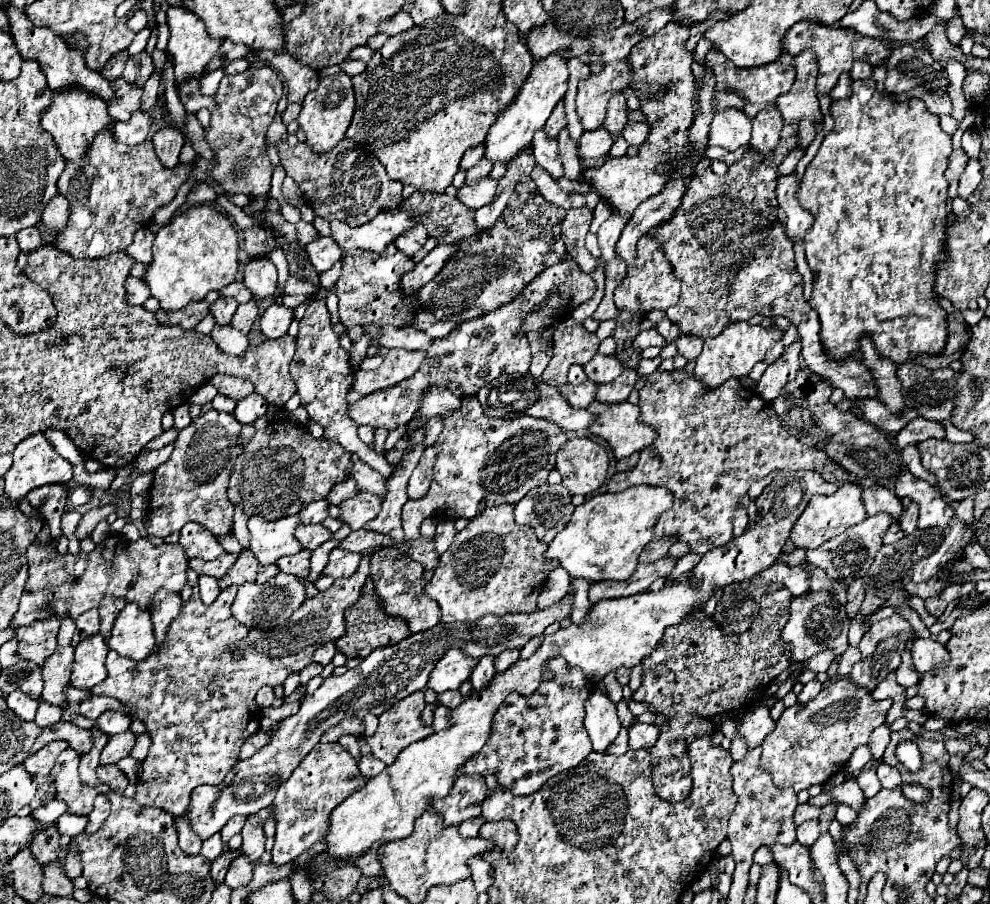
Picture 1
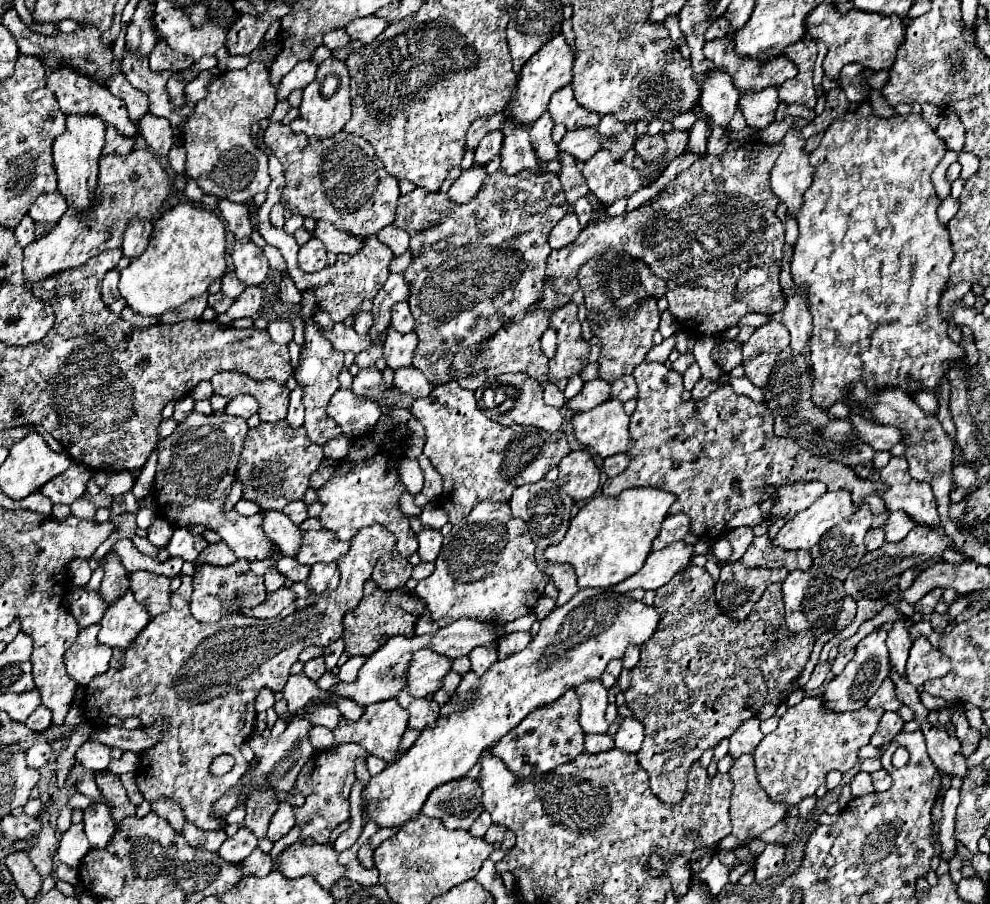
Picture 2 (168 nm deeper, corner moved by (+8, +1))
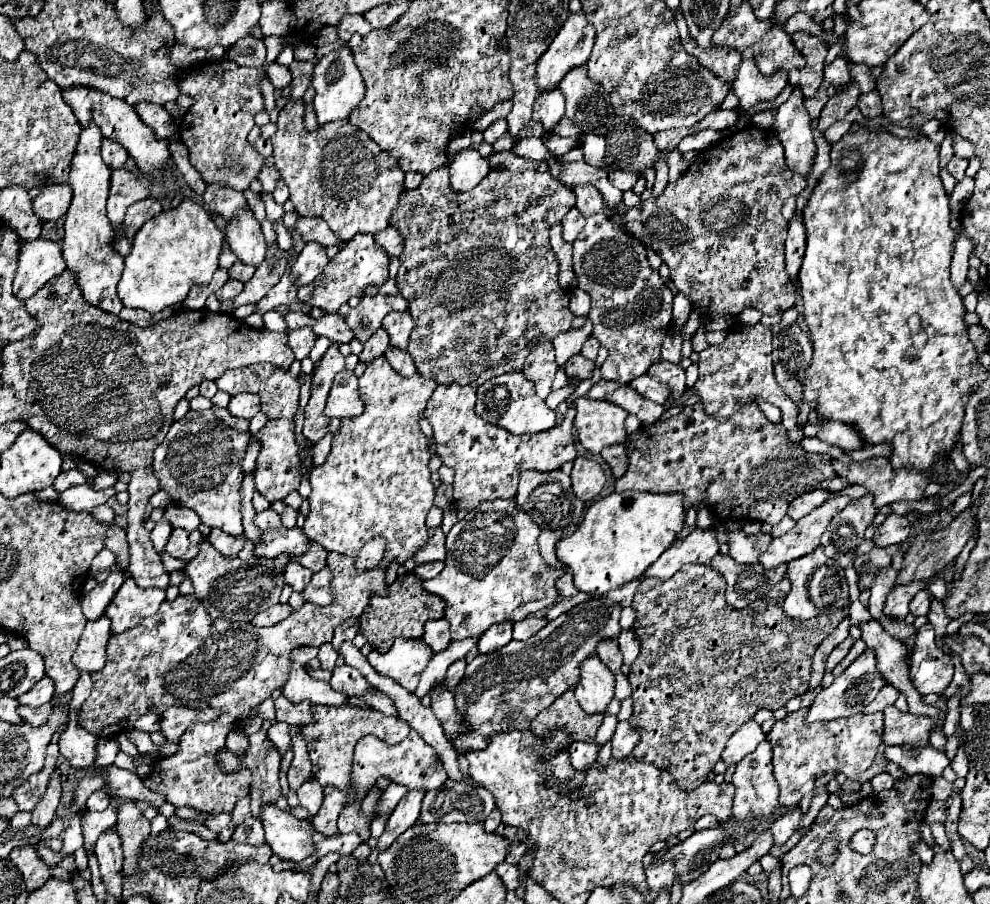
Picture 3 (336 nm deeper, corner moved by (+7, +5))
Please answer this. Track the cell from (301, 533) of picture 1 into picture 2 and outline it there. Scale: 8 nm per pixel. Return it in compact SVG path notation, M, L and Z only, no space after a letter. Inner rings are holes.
M265 512L263 530L279 546L283 556L293 556L297 550L301 550L301 534L305 532L289 522L283 512Z

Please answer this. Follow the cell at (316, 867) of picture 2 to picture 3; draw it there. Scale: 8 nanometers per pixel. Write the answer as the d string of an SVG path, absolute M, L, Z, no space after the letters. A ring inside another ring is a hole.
M262 806L262 824L266 830L266 842L272 846L274 854L282 860L302 862L312 854L312 828L306 820L296 820L290 812L278 806Z

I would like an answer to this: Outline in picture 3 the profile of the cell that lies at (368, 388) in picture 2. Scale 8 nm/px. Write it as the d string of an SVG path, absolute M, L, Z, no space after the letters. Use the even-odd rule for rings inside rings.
M384 356L376 358L358 382L360 396L366 402L366 408L358 418L340 420L340 428L334 434L332 450L326 462L322 466L310 468L310 512L302 530L312 542L318 542L328 552L338 552L352 558L368 540L382 536L386 540L386 552L378 566L386 570L386 566L390 566L390 562L394 560L398 564L404 564L428 540L426 514L434 506L436 488L430 482L430 452L428 440L420 432L420 420L424 418L426 402L430 400L438 384L432 378L420 376L418 372L410 378L396 374L396 370L386 362Z

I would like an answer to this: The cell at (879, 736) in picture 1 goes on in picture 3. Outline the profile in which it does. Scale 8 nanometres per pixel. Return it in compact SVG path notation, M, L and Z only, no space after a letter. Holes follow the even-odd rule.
M896 706L884 710L884 736L882 740L892 746L928 746L930 732L934 726L944 726L946 710L940 712L938 720L928 716L914 716L910 712L900 712Z

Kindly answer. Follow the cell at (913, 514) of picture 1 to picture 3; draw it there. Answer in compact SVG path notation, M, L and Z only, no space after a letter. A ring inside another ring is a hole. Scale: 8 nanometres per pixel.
M890 514L882 526L876 528L876 534L872 538L874 546L892 546L892 544L902 544L910 534L910 522L904 516Z

